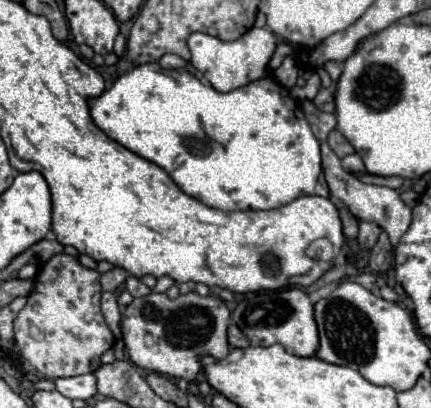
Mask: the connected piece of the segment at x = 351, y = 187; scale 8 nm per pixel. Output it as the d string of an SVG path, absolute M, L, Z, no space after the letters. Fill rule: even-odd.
M322 143L322 165L324 165L324 175L326 175L326 181L330 187L330 199L342 201L358 219L378 223L388 233L390 243L396 247L400 237L408 231L408 227L412 223L412 209L400 199L398 191L388 189L388 187L378 187L378 185L366 185L366 183L358 181L356 175L342 169L340 159L334 155L334 151L330 151L328 143Z

